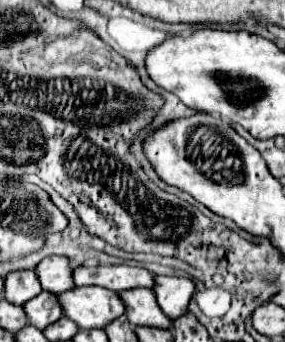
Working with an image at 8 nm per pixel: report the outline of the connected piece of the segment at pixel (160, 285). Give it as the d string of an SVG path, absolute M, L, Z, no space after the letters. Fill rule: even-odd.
M154 276L154 296L160 310L168 316L180 316L188 310L188 300L194 294L194 282L190 278Z

